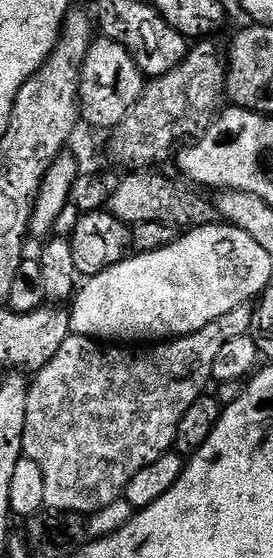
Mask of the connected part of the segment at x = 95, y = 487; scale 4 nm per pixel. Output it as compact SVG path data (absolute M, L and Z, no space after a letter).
M240 305L219 316L200 332L151 347L121 347L91 337L69 335L66 343L58 347L54 359L31 378L28 387L24 456L34 459L38 467L42 467L42 480L46 482L45 506L60 515L89 515L121 500L132 477L175 446L178 423L190 404L203 396L218 351L230 339L249 334L253 315L251 306Z

